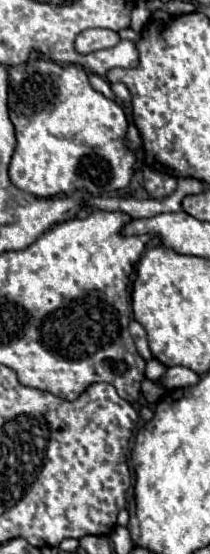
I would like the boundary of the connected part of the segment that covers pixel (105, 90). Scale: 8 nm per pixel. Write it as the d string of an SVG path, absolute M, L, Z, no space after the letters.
M90 74L90 82L92 82L92 86L94 86L98 92L102 92L104 96L108 96L108 98L116 100L116 94L112 92L112 88L110 88L110 82L108 82L108 80L100 78L98 74Z

